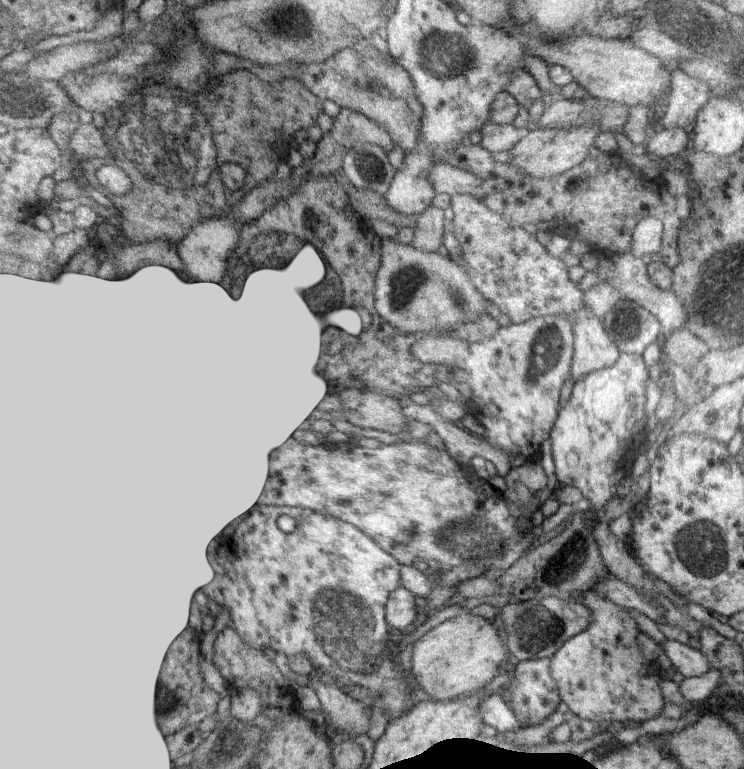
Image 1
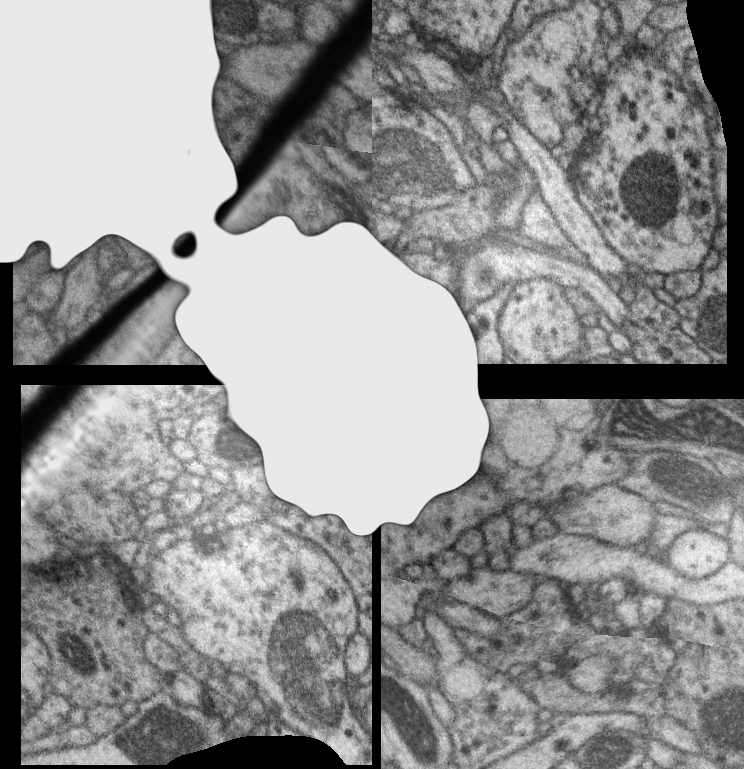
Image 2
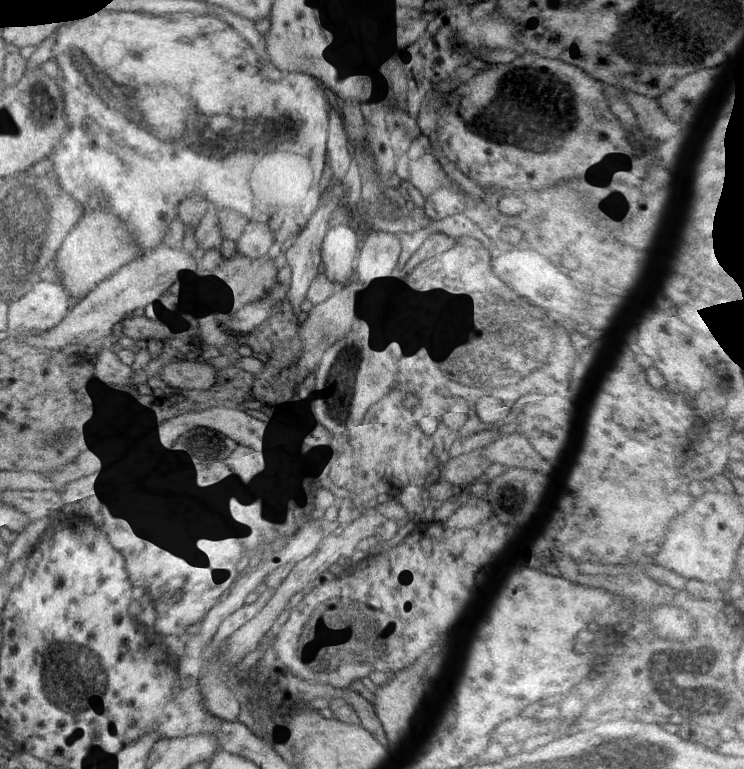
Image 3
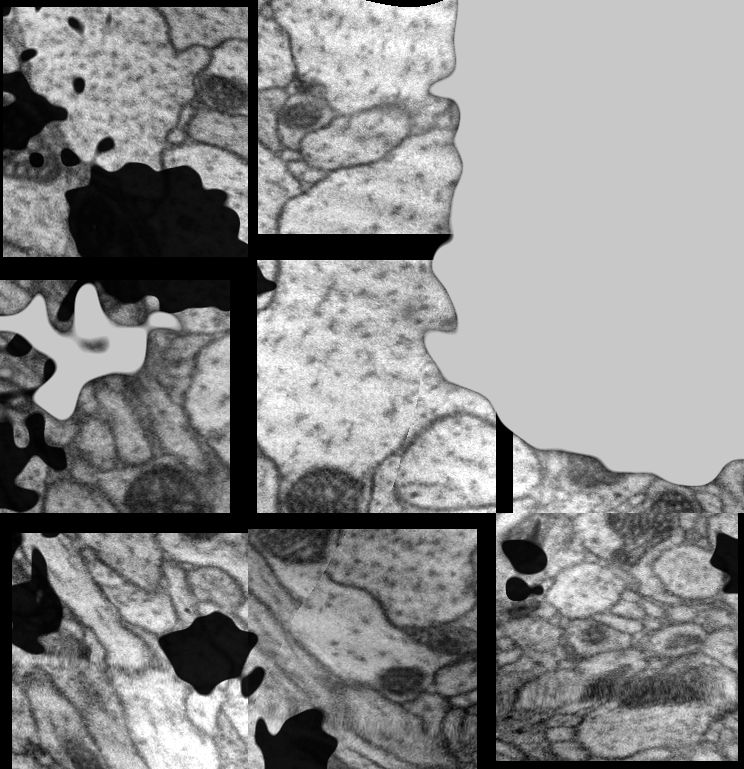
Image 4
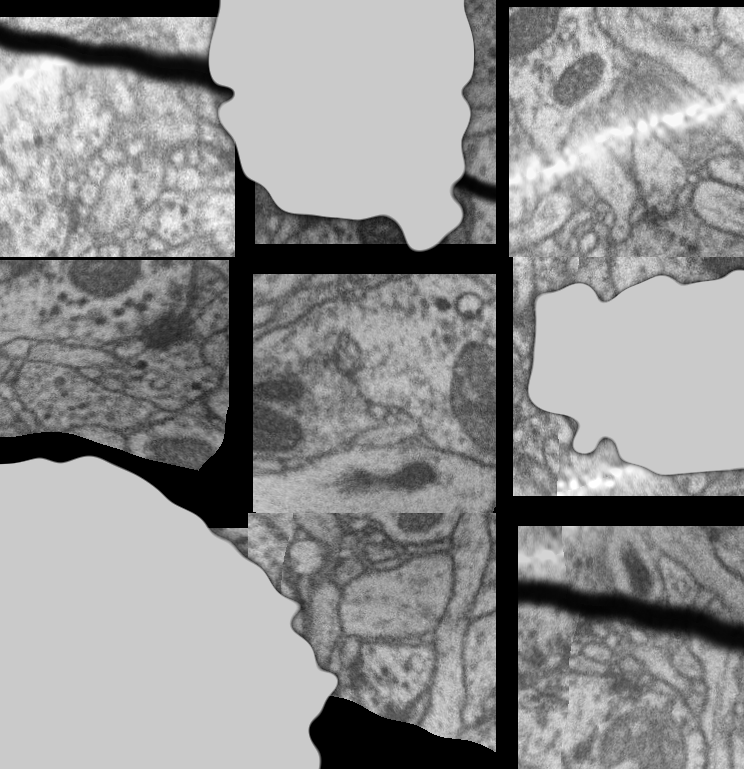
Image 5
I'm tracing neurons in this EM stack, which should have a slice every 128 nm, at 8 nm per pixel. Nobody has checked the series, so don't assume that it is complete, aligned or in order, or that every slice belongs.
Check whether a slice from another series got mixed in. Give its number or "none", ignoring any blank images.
4

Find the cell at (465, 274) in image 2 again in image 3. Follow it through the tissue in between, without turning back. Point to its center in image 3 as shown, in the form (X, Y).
(168, 759)

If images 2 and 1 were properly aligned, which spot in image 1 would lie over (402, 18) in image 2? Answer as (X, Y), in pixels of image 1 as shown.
(470, 406)

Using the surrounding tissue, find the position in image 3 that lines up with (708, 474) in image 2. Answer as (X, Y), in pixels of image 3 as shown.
(6, 209)

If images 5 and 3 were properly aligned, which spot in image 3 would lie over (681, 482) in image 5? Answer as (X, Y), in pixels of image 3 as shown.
(278, 353)

